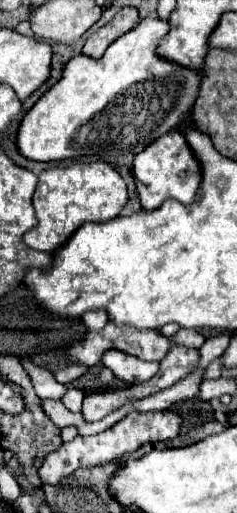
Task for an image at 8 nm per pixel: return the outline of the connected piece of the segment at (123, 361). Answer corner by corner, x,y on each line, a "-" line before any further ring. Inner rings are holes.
107,350
101,360
117,378
135,384
135,382
147,382
157,374
159,364
157,362
143,362
139,358
133,358
121,350

